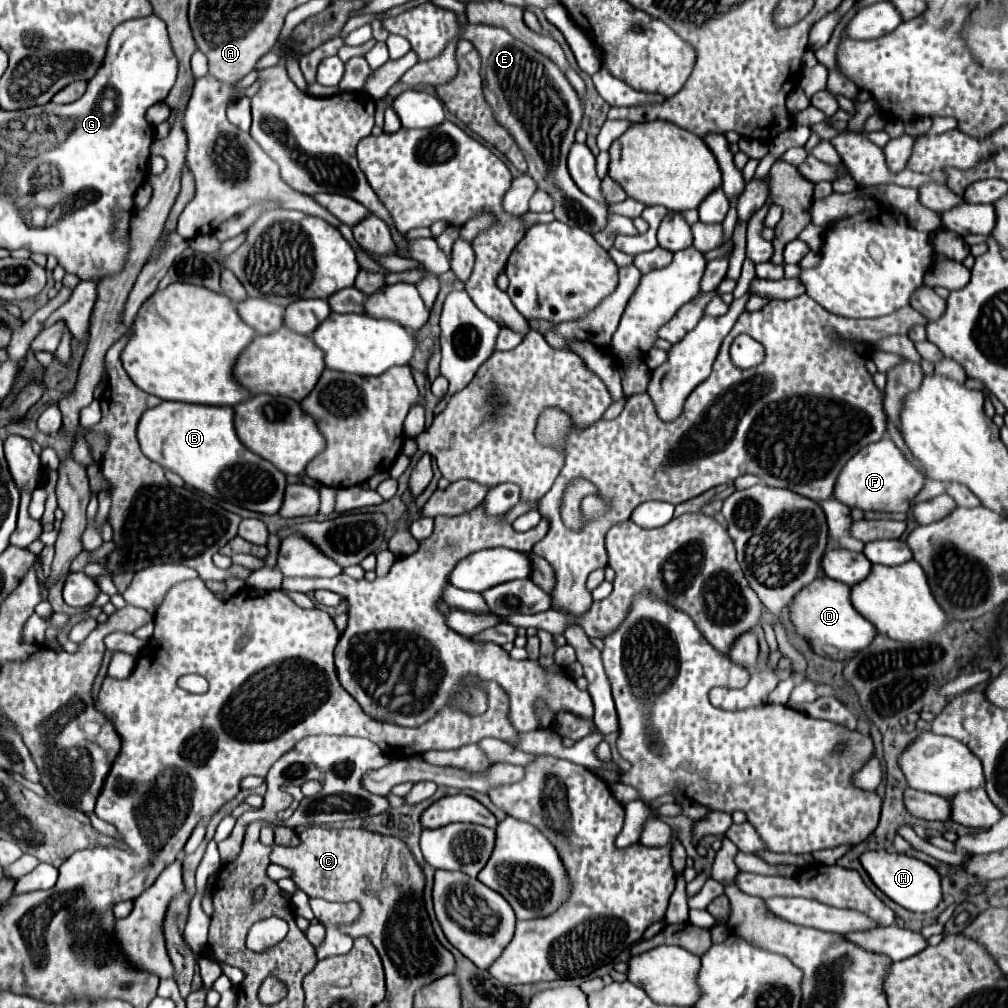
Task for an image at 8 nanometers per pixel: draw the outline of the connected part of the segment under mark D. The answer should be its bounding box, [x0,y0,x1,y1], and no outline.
[789,578,877,660]

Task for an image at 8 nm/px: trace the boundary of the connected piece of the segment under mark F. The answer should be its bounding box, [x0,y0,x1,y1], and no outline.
[833,436,927,512]

